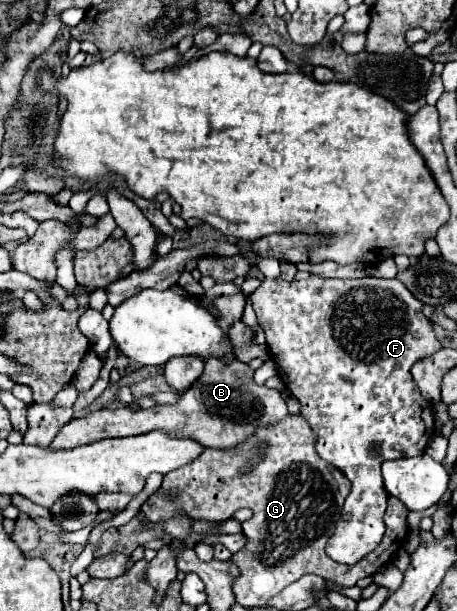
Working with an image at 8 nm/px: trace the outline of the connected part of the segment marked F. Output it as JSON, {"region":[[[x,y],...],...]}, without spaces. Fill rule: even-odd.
{"region":[[[271,258],[257,260],[255,268],[259,268],[265,278],[251,294],[251,302],[265,342],[279,368],[279,376],[299,400],[301,416],[317,434],[319,456],[337,466],[353,484],[325,552],[335,562],[355,564],[375,550],[383,536],[383,517],[389,494],[383,486],[381,462],[423,454],[435,434],[433,408],[419,394],[415,380],[411,378],[411,366],[437,352],[441,342],[435,338],[433,324],[421,312],[423,304],[419,304],[397,278],[381,280],[367,276],[359,280],[329,280],[311,276],[287,282],[279,280],[279,262]],[[373,446],[377,448],[377,454],[371,454]]]}

